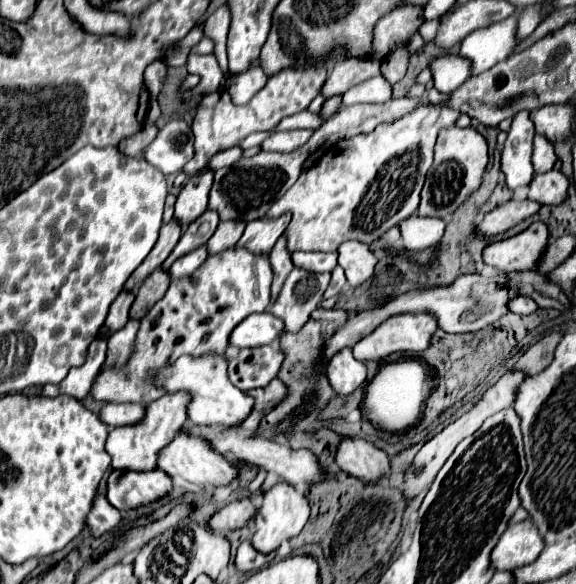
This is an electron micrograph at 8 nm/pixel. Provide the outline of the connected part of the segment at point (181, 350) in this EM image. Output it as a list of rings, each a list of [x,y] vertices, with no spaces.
[[[234,247],[208,257],[200,265],[200,269],[196,269],[196,273],[192,277],[172,281],[166,295],[144,315],[144,319],[140,321],[140,333],[136,337],[136,351],[132,355],[132,361],[128,363],[126,369],[102,369],[96,375],[94,385],[92,385],[94,399],[118,401],[118,403],[130,401],[130,403],[148,405],[150,401],[162,397],[166,391],[154,387],[152,377],[148,377],[148,375],[154,375],[156,369],[178,359],[180,355],[198,357],[208,351],[224,353],[228,347],[228,337],[230,337],[232,329],[250,313],[266,311],[266,307],[270,303],[270,285],[272,285],[272,269],[270,269],[268,257],[254,255],[254,253],[248,253],[246,249],[234,249]]]

